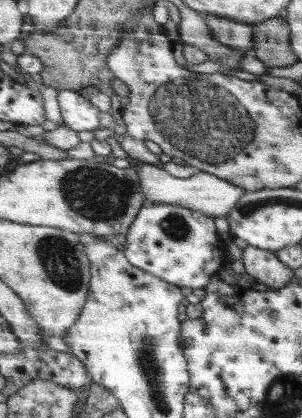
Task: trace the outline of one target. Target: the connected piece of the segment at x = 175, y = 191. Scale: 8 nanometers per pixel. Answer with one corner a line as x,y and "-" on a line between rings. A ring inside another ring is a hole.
143,164
138,165
138,173
141,175
142,189
145,191
148,204
154,203
174,203
189,207
196,211
202,211
214,217
227,217
232,213
242,195
246,195
248,190
240,187
230,180
222,179
219,175
208,172
197,173
194,177
182,179
172,175
163,165

